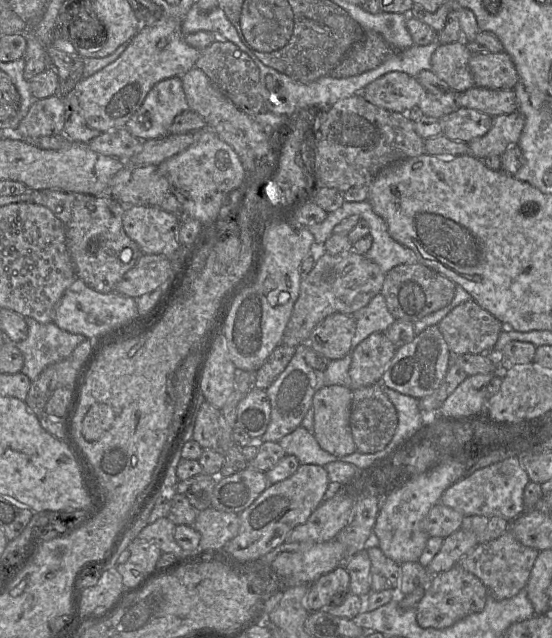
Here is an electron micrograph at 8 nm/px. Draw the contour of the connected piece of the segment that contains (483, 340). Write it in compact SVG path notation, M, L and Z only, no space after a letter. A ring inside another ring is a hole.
M474 300L457 305L437 325L451 355L487 353L502 330L502 323Z

